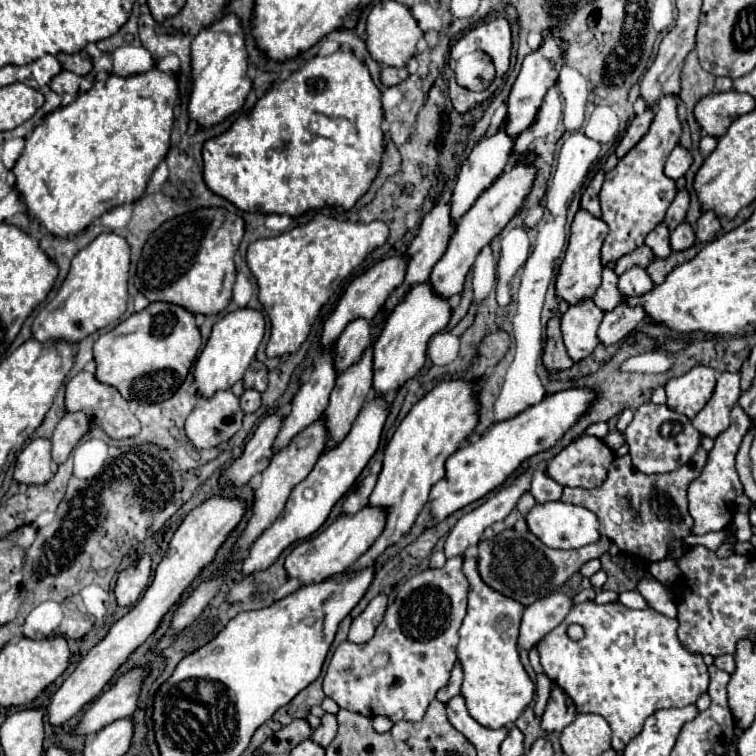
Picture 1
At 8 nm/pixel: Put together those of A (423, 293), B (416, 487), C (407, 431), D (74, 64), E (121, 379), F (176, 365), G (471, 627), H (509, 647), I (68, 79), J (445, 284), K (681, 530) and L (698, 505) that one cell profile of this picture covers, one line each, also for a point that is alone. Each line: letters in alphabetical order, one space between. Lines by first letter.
A
B C
D
E F
G H
I
J
K
L

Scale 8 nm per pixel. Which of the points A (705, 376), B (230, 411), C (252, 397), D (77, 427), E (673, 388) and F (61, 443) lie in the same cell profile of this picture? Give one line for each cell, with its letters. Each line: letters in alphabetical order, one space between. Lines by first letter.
A E
B
C
D F

